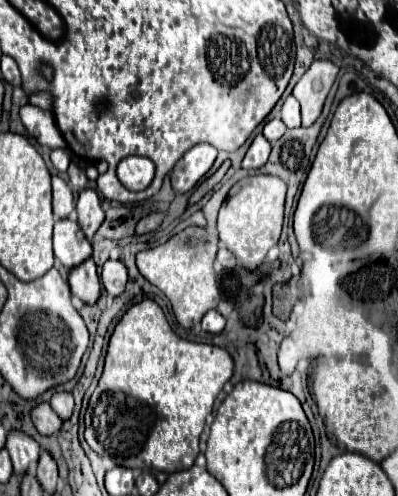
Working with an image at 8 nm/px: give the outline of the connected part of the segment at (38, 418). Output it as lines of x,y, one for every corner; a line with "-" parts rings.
39,403
39,405
35,405
35,407
31,409
31,419
33,419
37,431
43,433
43,435
53,435
53,433
57,433
57,431
61,429
61,425
63,425
63,421
53,413
53,409
51,409
49,403

